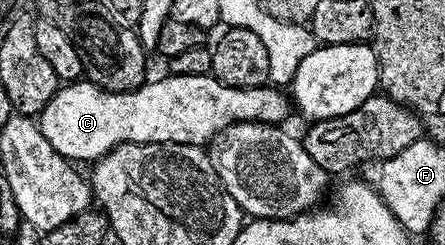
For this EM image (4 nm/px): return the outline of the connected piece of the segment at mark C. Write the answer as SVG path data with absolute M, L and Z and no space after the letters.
M163 75L157 81L145 80L144 84L128 93L111 93L99 89L87 79L65 84L57 88L56 93L46 103L38 115L38 124L42 135L50 139L50 147L67 157L73 163L88 161L95 163L104 157L115 145L126 143L166 143L167 145L207 146L213 137L219 135L226 127L240 121L261 121L267 125L280 125L288 117L290 97L287 92L279 93L268 85L259 85L253 89L239 89L222 83L211 75Z

